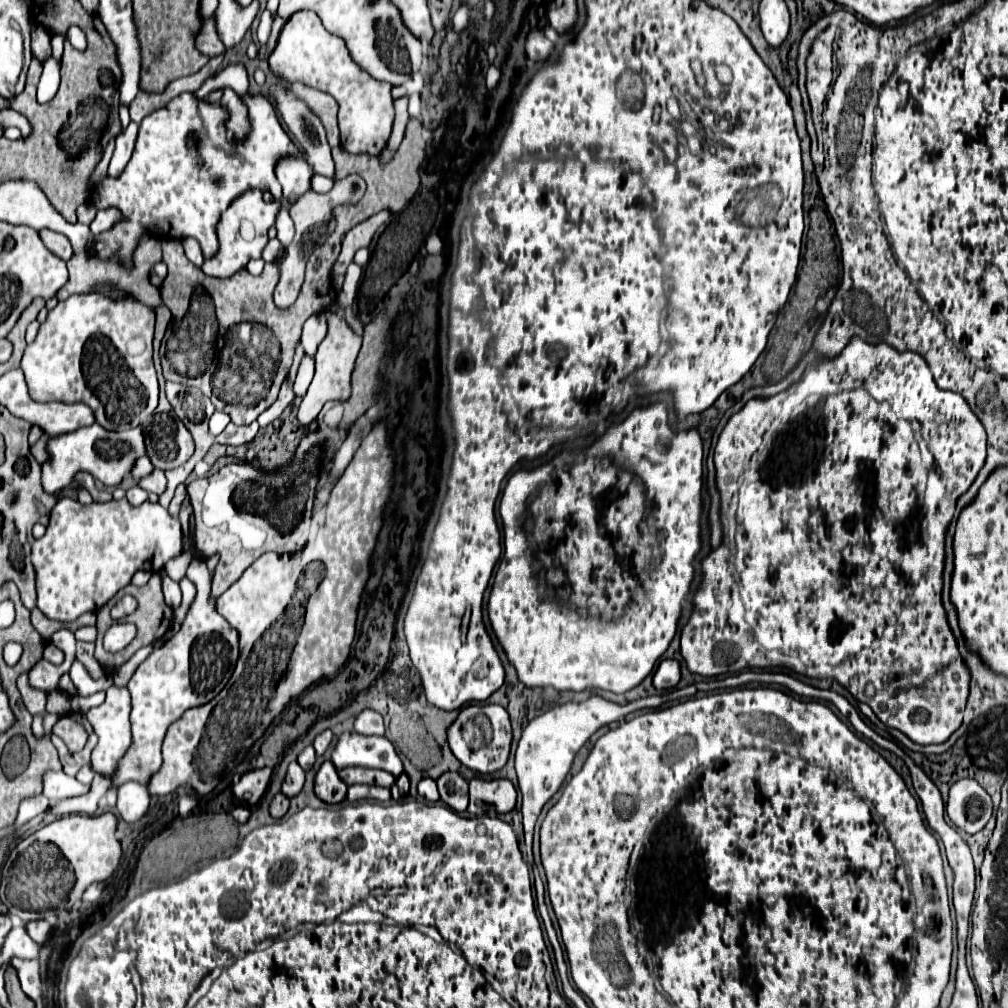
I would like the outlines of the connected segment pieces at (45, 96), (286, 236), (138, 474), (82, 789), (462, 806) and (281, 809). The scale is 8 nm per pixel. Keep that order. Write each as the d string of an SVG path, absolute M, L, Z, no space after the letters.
M48 58L44 62L44 72L38 84L38 100L40 102L48 102L54 98L54 94L58 92L58 84L60 84L60 72L58 72L58 60L56 58Z
M286 208L278 214L276 228L278 228L278 240L280 240L284 246L288 246L290 240L294 238L294 224L292 224L292 220L288 218L288 210L286 210Z
M141 457L138 458L132 468L131 476L136 480L139 481L144 476L147 476L152 472L154 466L150 462L148 457Z
M44 772L44 788L42 794L54 802L54 800L62 800L62 798L72 798L72 796L80 796L86 794L90 790L90 786L84 786L82 782L78 782L76 778L64 774L64 772Z
M444 772L438 780L440 800L456 812L464 812L468 806L468 782L460 772Z
M278 792L270 802L270 814L272 814L272 818L280 820L286 812L288 812L288 798L282 796L282 792Z

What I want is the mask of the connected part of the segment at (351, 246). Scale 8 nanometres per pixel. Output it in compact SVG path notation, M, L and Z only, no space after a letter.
M382 210L374 216L370 216L368 220L360 222L356 228L352 228L344 240L342 240L342 252L340 252L340 258L336 260L332 267L331 275L332 279L335 280L338 276L344 275L348 264L352 262L352 256L356 254L358 248L364 248L370 244L374 232L390 218L390 212L388 210Z

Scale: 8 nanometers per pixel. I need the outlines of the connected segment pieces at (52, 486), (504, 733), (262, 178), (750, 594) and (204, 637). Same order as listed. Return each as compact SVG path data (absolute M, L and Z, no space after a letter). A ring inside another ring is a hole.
M100 424L82 426L64 436L50 436L46 442L48 460L42 464L42 486L46 492L58 492L60 488L69 487L74 474L80 470L90 472L104 486L118 486L122 478L130 472L134 460L138 456L146 456L142 428L126 430L126 432L108 432ZM98 450L108 450L108 456L98 454Z
M470 704L460 710L456 720L448 728L448 744L452 754L470 770L480 774L492 774L500 770L510 754L512 728L508 712L500 704Z
M180 94L174 100L170 100L164 108L154 110L140 122L140 132L136 140L134 154L124 168L120 178L104 178L100 186L94 192L94 206L96 208L118 208L124 214L124 222L118 222L112 230L102 232L94 238L92 254L98 258L110 258L118 254L126 264L130 264L130 252L136 248L136 240L144 234L152 236L168 236L168 238L196 238L202 246L202 252L206 258L214 256L218 250L218 238L216 238L216 224L220 212L224 212L226 206L230 206L230 200L234 196L240 196L242 192L250 188L258 190L270 190L274 198L282 198L276 176L274 176L274 160L278 156L298 156L300 152L284 132L284 128L278 122L278 116L274 112L272 102L266 96L242 96L246 100L246 106L250 108L250 122L254 124L254 132L250 132L250 140L244 140L242 144L234 144L226 138L226 114L218 108L208 104L206 100L196 100L192 94Z
M852 336L850 342L846 344L846 348L838 356L834 356L834 358L816 358L804 370L802 378L789 387L786 392L780 392L780 394L770 396L770 398L752 398L752 400L748 400L742 406L742 410L738 410L736 414L730 416L730 420L722 428L722 434L720 434L718 444L714 448L716 488L718 488L720 494L722 512L726 512L728 509L732 492L738 488L738 480L742 480L742 476L746 472L746 476L744 476L744 480L740 484L740 490L738 490L738 510L736 510L737 533L734 536L734 540L736 540L736 554L734 554L734 548L732 548L732 544L734 544L732 538L724 536L722 544L716 550L712 550L700 562L702 564L702 584L696 590L696 594L692 596L692 602L690 602L692 604L692 614L690 614L690 618L684 624L682 634L680 634L680 654L682 654L684 662L686 662L686 668L692 674L700 674L700 676L712 678L712 676L720 676L720 674L726 674L726 672L742 672L744 668L784 666L784 668L790 668L790 670L794 670L798 674L810 674L810 678L818 678L818 680L834 678L856 700L866 702L874 710L874 714L886 726L900 730L912 742L924 744L924 746L946 742L962 724L962 714L964 714L966 700L968 700L970 672L968 672L968 668L966 668L966 664L964 664L960 656L956 638L954 638L954 634L952 634L952 630L948 626L946 610L942 606L942 572L944 572L944 558L946 558L944 536L946 536L948 524L950 524L950 520L954 516L956 500L972 486L972 482L976 480L978 472L984 466L984 460L986 460L986 432L984 432L980 420L976 418L976 414L970 410L968 402L960 394L956 394L956 392L940 390L936 386L934 378L932 378L932 372L930 372L926 360L920 354L916 354L916 352L898 352L892 346L884 344L884 342L868 344L862 338ZM890 410L896 412L898 416L892 418ZM750 460L764 460L764 462L758 464L758 470L752 468L752 470L746 472L746 468L750 468ZM926 544L930 544L930 572L926 572L928 570L928 564L926 564L928 548L926 548ZM734 566L736 566L736 580L738 580L738 586L740 586L740 598L742 598L742 604L746 608L746 614L744 614L746 622L740 622L740 624L728 622L728 610L732 606L732 594L734 594L734 586L736 586L734 584ZM902 664L913 664L913 667L918 668L916 671L913 671L911 687L922 686L922 688L900 688L898 678L902 674L900 672ZM937 672L942 672L942 676L932 680L930 677L934 677ZM868 684L872 684L874 690L876 690L876 694L872 698L866 696L866 686Z
M194 600L186 614L186 620L182 622L180 632L176 636L172 636L168 642L164 642L160 648L156 648L138 666L138 670L134 672L134 676L128 682L128 692L132 698L132 714L130 714L132 744L130 744L128 752L122 756L122 760L118 762L116 772L112 776L112 782L116 782L116 786L120 786L128 780L148 786L148 780L152 778L152 774L156 774L158 768L162 766L160 746L162 746L168 726L172 722L176 722L186 710L202 706L202 704L210 702L214 696L218 696L218 692L228 684L228 680L234 672L236 658L238 658L238 632L226 622L226 618L222 618L216 612L216 600Z

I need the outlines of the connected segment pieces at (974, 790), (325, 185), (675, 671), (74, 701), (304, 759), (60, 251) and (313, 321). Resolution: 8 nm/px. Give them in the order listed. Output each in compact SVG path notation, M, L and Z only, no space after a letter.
M958 780L950 786L946 814L954 826L968 834L976 834L992 816L992 798L976 780Z
M312 174L310 178L310 186L316 190L316 192L328 192L332 188L332 180L326 178L326 176L320 176L320 174Z
M662 660L654 672L652 684L656 690L670 690L680 682L680 662L678 660Z
M96 692L96 694L90 694L90 696L78 696L78 694L74 694L74 696L70 696L70 706L72 706L72 710L84 714L88 708L102 704L104 696L106 696L104 692Z
M306 746L306 748L298 754L298 764L302 766L302 770L310 770L312 764L314 764L314 760L316 760L316 752L314 752L312 746Z
M40 230L40 236L42 236L44 244L46 244L54 254L58 254L58 257L62 260L67 262L72 257L73 248L68 240L66 240L64 234L50 232L50 230Z
M323 313L310 316L304 322L304 330L302 330L302 346L304 352L308 356L314 356L314 348L318 348L322 336L326 336L327 322Z

